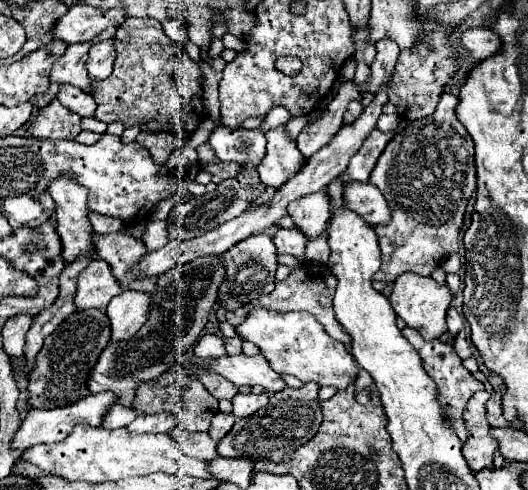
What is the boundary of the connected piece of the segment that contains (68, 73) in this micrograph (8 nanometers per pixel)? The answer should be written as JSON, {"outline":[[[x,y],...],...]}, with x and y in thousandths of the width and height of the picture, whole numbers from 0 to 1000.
{"outline":[[[212,47],[193,67],[186,67],[186,76],[178,76],[170,84],[129,92],[125,108],[114,116],[114,124],[106,124],[106,137],[98,137],[95,165],[98,169],[133,169],[133,173],[155,182],[159,190],[174,190],[174,169],[170,169],[167,149],[163,149],[167,100],[182,88],[201,84],[201,80],[216,80],[216,67],[223,55],[227,55],[223,47]]]}

